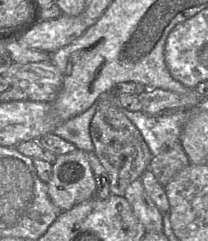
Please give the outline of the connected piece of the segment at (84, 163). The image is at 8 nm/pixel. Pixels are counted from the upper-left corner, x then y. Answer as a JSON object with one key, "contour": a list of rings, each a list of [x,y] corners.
{"contour":[[[75,149],[58,155],[52,163],[52,177],[47,192],[61,212],[94,198],[96,181],[87,152]]]}

